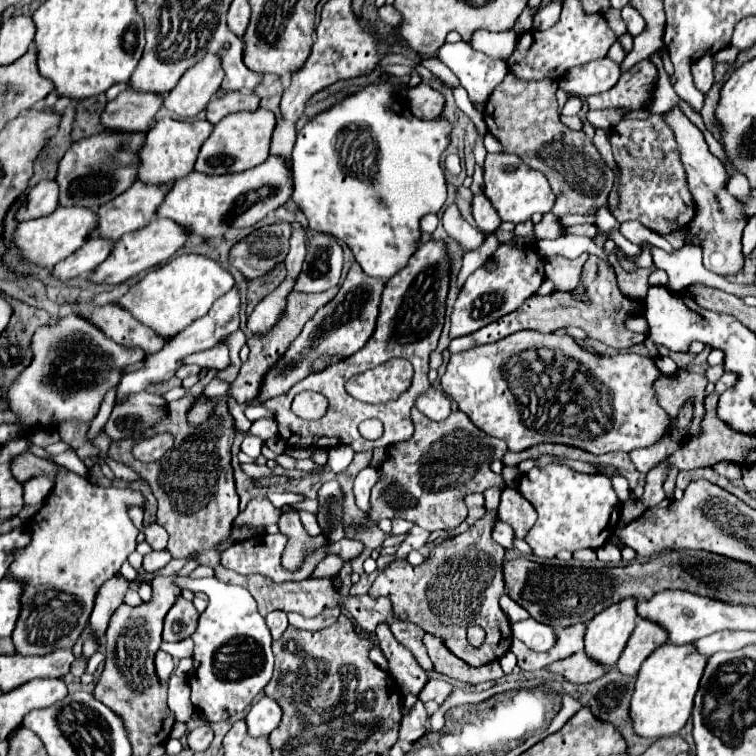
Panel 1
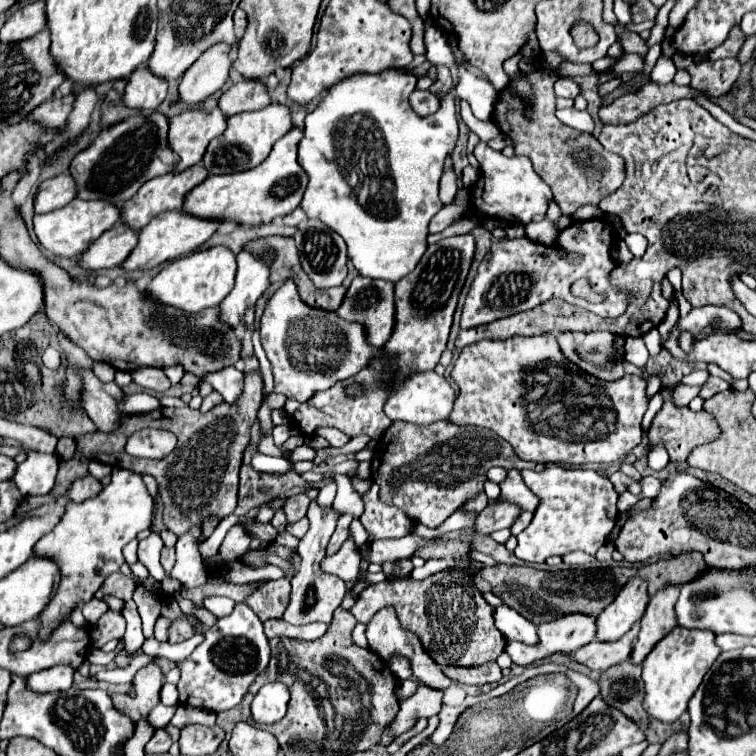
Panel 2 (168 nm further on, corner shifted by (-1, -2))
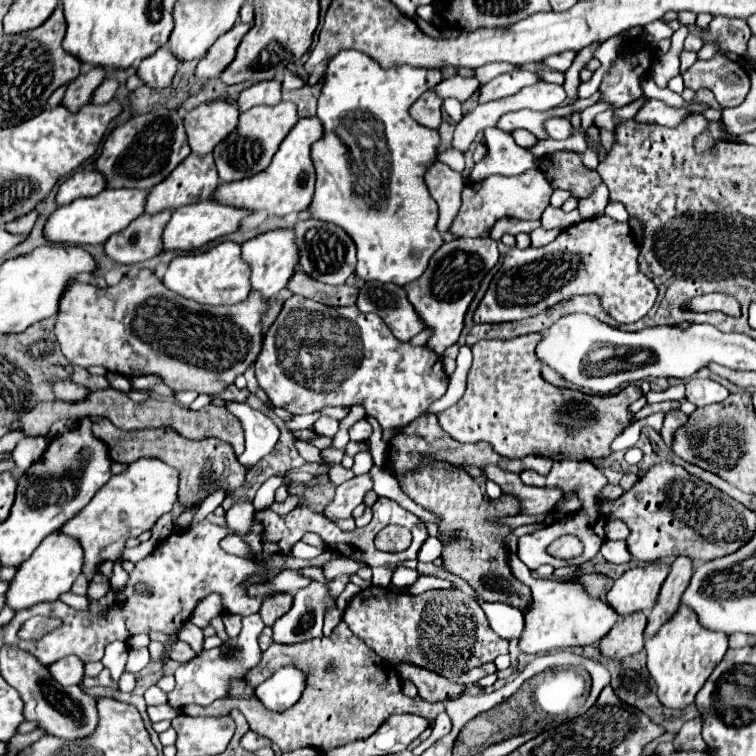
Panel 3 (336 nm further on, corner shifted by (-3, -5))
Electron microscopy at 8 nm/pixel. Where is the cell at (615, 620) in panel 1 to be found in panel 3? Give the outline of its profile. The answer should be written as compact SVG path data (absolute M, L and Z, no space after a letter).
M648 563L642 567L628 569L614 581L612 589L608 591L608 605L620 617L638 611L648 613L654 607L660 585L664 583L668 571L670 569L664 563Z

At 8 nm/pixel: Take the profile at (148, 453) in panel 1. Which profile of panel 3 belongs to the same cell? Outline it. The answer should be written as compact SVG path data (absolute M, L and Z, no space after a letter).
M140 457L136 463L128 465L128 469L120 475L114 475L94 497L92 501L70 519L60 533L76 539L84 549L82 573L88 581L98 573L104 561L118 561L124 543L130 537L138 537L144 531L150 531L156 519L172 509L176 503L178 491L178 471L166 465L158 457Z

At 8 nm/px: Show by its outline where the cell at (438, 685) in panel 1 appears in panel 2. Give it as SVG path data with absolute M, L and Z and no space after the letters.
M420 686L410 698L400 702L400 709L394 721L382 732L380 746L392 744L404 732L410 730L420 718L430 718L440 712L442 692L432 690L428 686Z

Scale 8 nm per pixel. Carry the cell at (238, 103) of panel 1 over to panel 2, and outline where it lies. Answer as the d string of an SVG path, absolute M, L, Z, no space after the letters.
M240 80L222 94L218 108L226 116L234 116L234 114L240 114L240 112L246 112L246 110L266 108L270 102L272 100L268 98L268 90L266 90L264 82L260 82L260 80Z

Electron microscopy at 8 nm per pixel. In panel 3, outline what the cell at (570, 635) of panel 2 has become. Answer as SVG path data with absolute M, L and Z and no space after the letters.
M510 555L508 565L510 565L512 575L532 589L532 607L524 615L526 617L526 631L524 631L522 639L518 641L518 649L522 653L538 655L538 653L556 651L556 649L594 645L618 621L616 611L612 611L612 607L608 607L608 603L588 597L582 591L580 583L534 577L532 571L518 559L518 555Z

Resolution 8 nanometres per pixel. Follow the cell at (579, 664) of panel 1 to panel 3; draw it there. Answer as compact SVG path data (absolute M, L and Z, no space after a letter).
M628 615L628 619L620 619L612 631L598 643L598 651L604 657L624 659L636 655L636 651L644 649L644 627L646 615Z

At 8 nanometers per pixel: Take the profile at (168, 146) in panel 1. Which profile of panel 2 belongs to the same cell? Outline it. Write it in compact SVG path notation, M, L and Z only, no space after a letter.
M186 110L170 118L170 148L178 154L178 166L174 172L182 172L198 164L206 152L206 146L212 138L220 136L226 130L226 116L222 110Z

